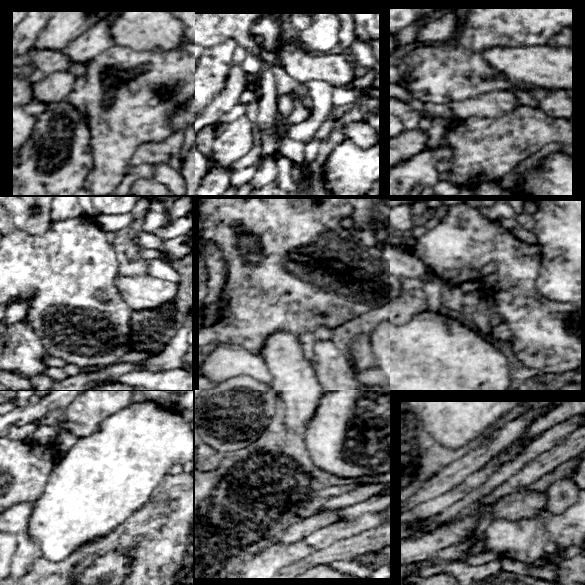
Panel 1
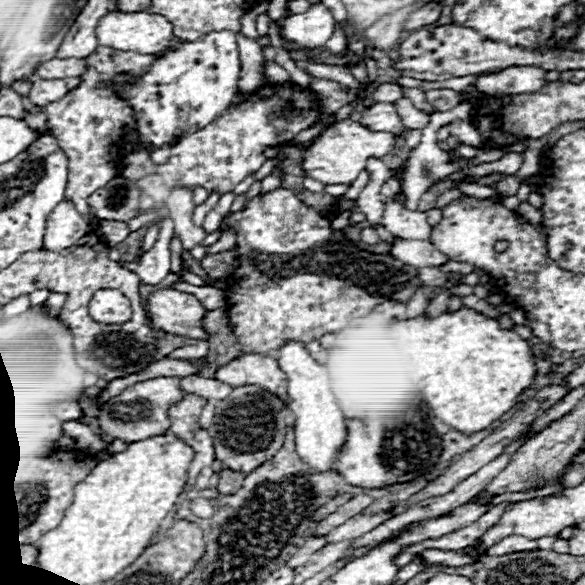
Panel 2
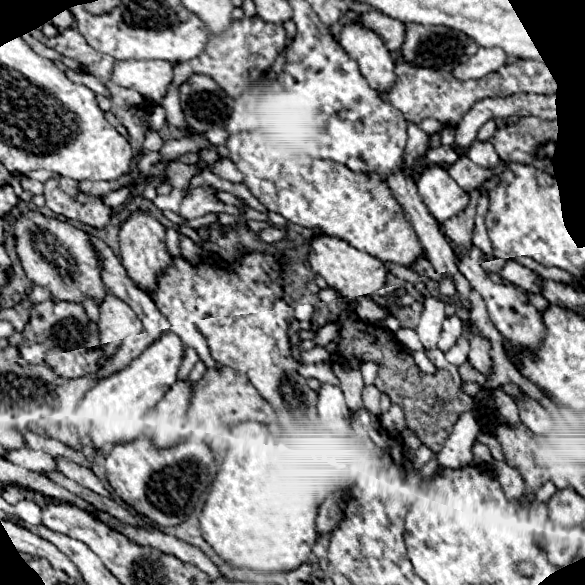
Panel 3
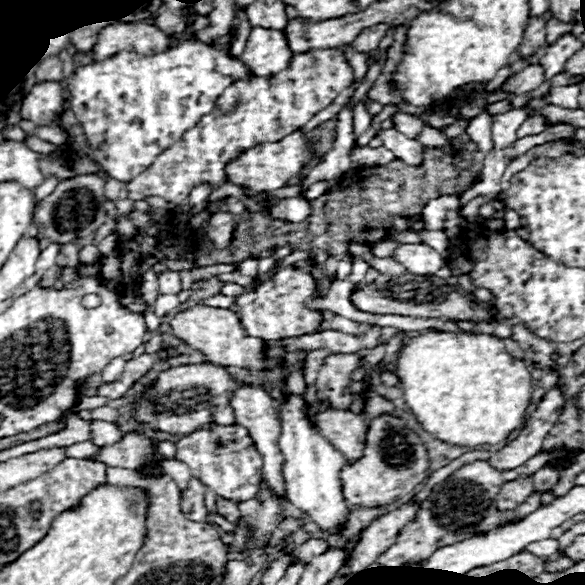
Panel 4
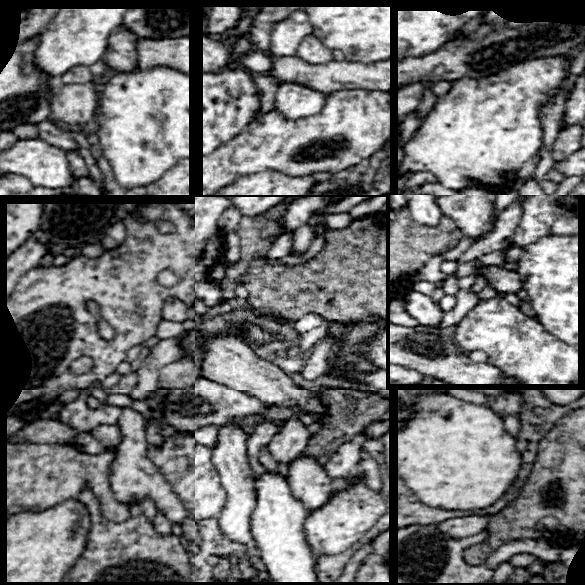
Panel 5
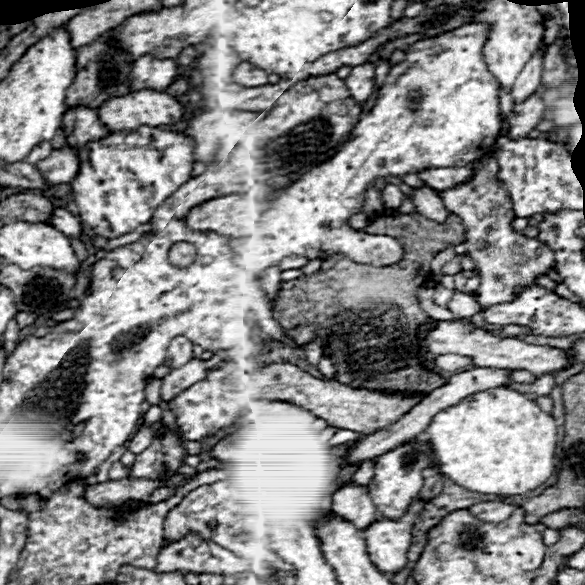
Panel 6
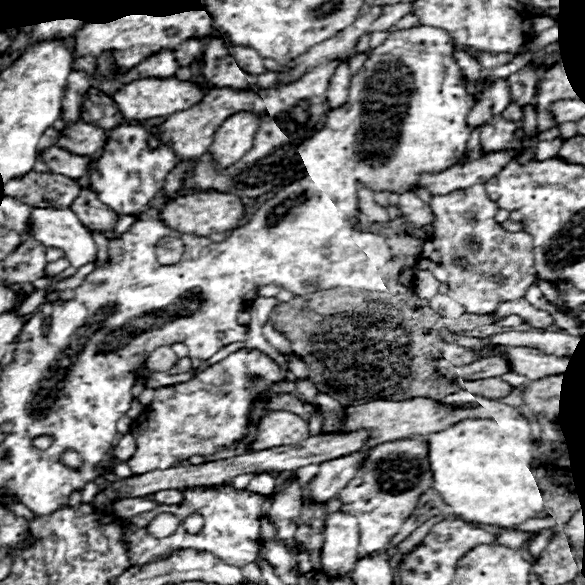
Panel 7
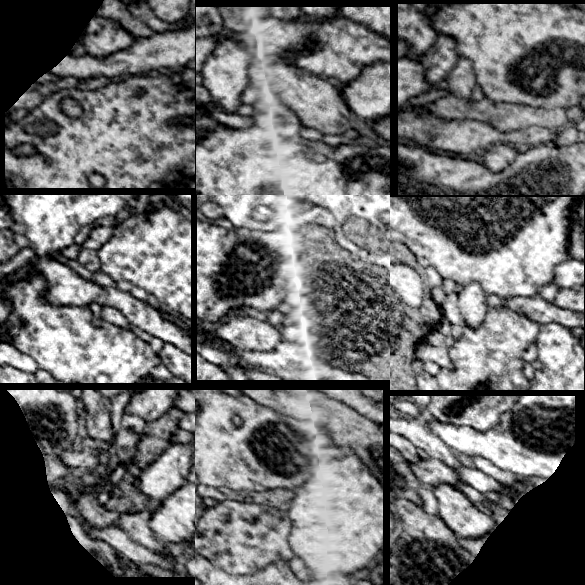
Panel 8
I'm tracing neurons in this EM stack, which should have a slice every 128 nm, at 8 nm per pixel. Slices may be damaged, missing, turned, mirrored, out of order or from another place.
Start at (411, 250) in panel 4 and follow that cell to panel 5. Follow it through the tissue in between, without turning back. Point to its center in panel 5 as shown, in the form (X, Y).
(420, 306)

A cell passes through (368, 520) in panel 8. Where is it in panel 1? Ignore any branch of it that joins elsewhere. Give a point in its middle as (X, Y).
(443, 375)

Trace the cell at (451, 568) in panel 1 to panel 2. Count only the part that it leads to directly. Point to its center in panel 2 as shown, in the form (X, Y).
(510, 545)

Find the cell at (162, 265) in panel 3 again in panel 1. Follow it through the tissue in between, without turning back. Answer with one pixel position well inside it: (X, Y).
(139, 293)

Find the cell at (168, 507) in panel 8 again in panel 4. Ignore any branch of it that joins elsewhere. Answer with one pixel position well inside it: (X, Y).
(395, 459)

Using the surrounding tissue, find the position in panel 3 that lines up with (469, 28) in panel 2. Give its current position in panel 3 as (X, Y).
(550, 330)

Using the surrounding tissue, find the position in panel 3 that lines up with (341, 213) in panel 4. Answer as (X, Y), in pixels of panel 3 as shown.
(342, 330)

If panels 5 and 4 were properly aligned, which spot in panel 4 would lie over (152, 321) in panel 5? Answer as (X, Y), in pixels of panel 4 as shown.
(153, 307)

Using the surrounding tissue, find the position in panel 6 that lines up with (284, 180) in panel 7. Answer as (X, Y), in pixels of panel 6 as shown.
(292, 163)

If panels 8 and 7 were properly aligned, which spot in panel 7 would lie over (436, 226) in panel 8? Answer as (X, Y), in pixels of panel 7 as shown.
(344, 190)

